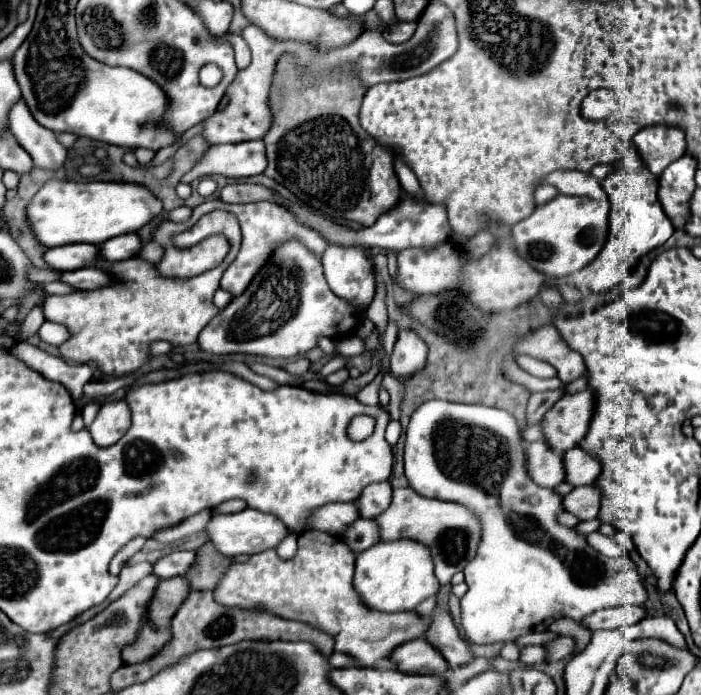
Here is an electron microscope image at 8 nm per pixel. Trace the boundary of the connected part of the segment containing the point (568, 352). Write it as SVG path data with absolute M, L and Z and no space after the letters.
M553 325L541 327L535 333L523 337L515 345L515 351L521 355L531 355L539 361L547 361L557 369L557 377L563 383L571 383L585 375L583 357L563 341L557 327Z

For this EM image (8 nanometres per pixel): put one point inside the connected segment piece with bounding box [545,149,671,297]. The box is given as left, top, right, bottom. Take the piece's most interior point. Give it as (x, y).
(638, 225)

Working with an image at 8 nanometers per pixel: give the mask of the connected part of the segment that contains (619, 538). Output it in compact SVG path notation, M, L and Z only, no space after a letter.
M617 531L613 539L615 539L615 541L621 545L621 549L623 549L627 555L631 555L631 553L635 551L635 545L633 545L633 539L631 539L631 535L627 535L625 531Z

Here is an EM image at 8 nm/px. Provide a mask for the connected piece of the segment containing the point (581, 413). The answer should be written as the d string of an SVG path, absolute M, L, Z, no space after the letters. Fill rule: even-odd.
M589 389L561 397L543 417L543 439L547 445L557 451L565 453L585 437L589 421L593 415L593 393Z

